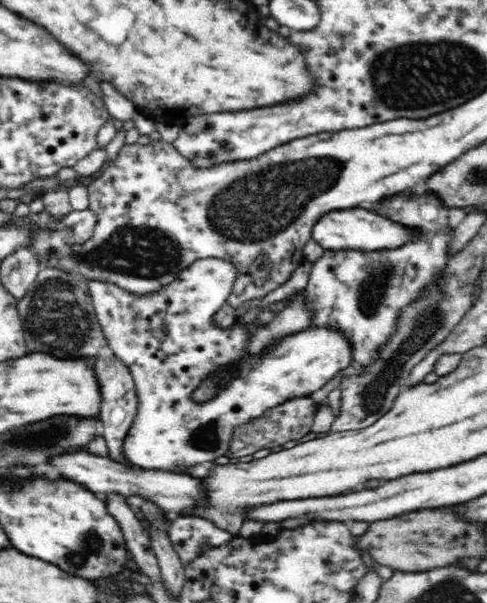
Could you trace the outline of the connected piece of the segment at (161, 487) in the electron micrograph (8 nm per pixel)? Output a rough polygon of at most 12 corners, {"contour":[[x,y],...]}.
{"contour":[[85,448],[53,455],[60,478],[164,512],[205,500],[187,473],[128,467]]}

